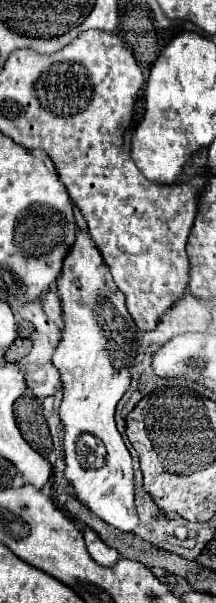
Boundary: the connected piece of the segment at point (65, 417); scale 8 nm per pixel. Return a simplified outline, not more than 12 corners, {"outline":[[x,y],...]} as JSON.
{"outline":[[89,232],[57,280],[65,478],[135,530],[115,424],[137,328]]}

